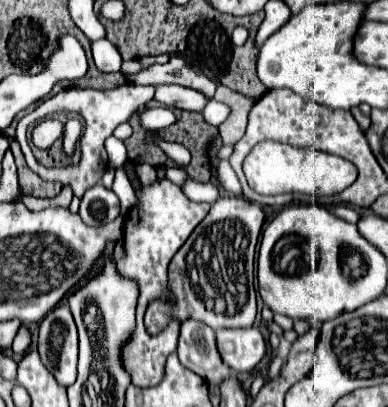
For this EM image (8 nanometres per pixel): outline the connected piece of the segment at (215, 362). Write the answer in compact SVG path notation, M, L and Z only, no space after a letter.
M185 320L181 324L177 354L185 368L193 370L213 386L221 386L223 380L235 374L231 372L231 368L227 368L227 364L223 364L223 358L219 356L215 330L211 330L203 322Z

